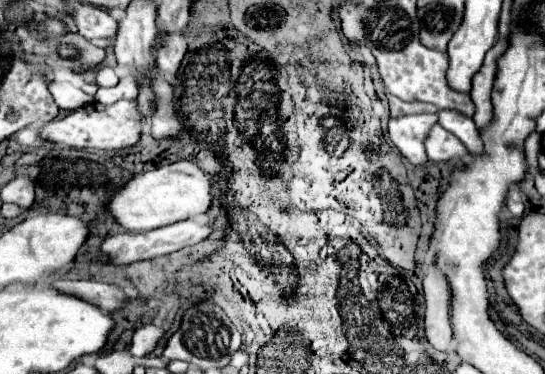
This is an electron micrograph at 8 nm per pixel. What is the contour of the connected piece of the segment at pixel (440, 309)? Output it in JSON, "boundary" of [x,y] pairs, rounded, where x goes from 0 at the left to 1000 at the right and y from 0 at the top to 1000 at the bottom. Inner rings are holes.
{"boundary":[[[785,714],[782,741],[774,746],[778,767],[778,901],[800,939],[822,939],[829,912],[829,880],[822,858],[826,778],[818,741],[796,714]]]}

